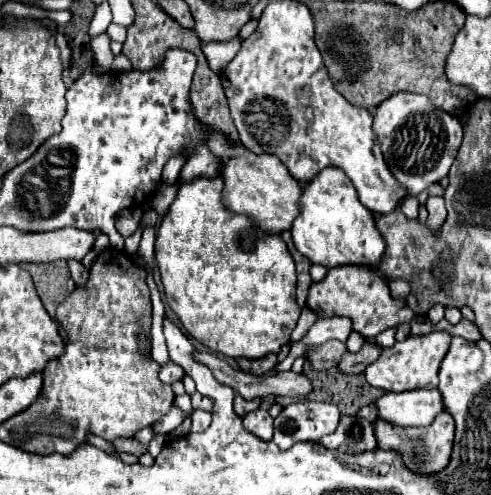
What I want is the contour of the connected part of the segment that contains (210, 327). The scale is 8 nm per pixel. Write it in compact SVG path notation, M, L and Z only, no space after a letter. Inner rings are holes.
M222 176L216 178L194 178L190 182L184 182L174 198L174 202L170 204L168 212L164 214L164 218L160 220L160 224L156 226L156 242L154 242L154 252L156 252L156 262L158 262L158 270L160 270L160 280L164 284L164 294L168 296L168 304L174 310L174 314L180 318L180 322L184 324L186 332L198 340L200 344L204 344L206 348L210 348L212 352L220 352L228 358L262 358L264 354L278 354L280 348L284 344L290 342L290 332L294 330L302 308L296 304L296 268L294 268L294 260L290 256L290 252L286 250L286 244L280 236L274 234L266 234L264 230L260 230L258 226L254 226L246 216L234 214L230 212L224 202L222 202Z

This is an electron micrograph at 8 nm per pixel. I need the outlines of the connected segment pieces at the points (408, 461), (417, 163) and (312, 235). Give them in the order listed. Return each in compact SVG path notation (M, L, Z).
M444 410L440 412L430 426L424 428L402 428L402 426L392 426L390 422L384 422L378 418L374 422L374 436L378 442L378 448L382 450L396 450L404 466L414 472L414 474L438 474L448 466L450 454L452 454L452 442L454 442L454 418Z
M412 92L392 94L376 108L374 132L378 134L378 144L390 172L402 186L412 190L412 196L418 196L448 174L462 142L462 126L458 118L436 108L424 94Z
M322 170L302 190L300 208L300 216L292 226L292 240L296 250L312 264L320 264L324 268L346 264L376 268L382 262L386 242L376 228L374 214L358 200L356 188L348 182L348 176L342 170Z

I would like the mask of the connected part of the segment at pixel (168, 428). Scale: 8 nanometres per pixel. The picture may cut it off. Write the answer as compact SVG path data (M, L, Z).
M174 406L168 410L168 416L164 416L158 424L154 424L154 430L156 430L156 434L170 434L172 430L176 430L182 424L184 418L186 418L186 414Z

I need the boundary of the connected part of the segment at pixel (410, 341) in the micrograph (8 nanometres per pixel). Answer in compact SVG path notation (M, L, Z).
M430 332L424 336L408 336L404 342L396 342L392 348L382 350L382 354L366 368L364 376L366 382L374 388L382 388L386 392L406 392L406 390L418 390L418 388L436 388L438 386L438 368L444 360L444 354L448 352L448 338L452 338L446 332Z

